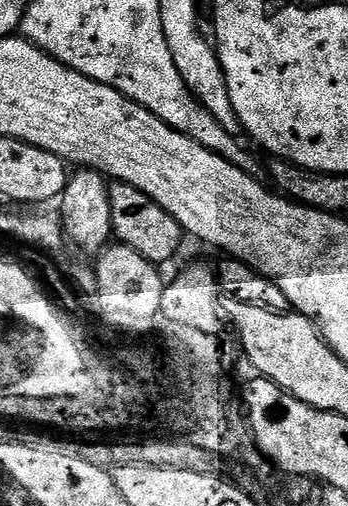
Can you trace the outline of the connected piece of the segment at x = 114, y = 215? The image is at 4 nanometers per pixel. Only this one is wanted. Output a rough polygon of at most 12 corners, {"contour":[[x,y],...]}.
{"contour":[[108,186],[111,230],[122,246],[164,265],[185,232],[141,189]]}

